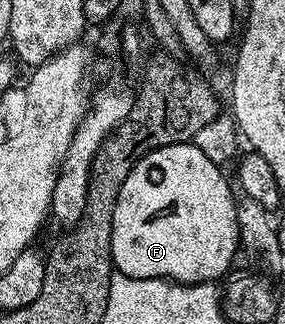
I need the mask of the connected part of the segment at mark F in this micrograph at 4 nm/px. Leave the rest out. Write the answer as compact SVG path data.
M194 142L162 147L149 153L141 161L137 161L129 177L125 177L125 185L121 185L117 193L117 205L113 209L111 261L114 270L120 275L128 275L134 279L169 279L176 283L215 283L219 281L219 278L222 280L228 274L226 271L230 269L231 262L235 259L235 251L237 253L240 250L237 209L235 208L236 192L231 191L226 177L223 176L223 171L224 168L211 161L201 149L195 147Z

